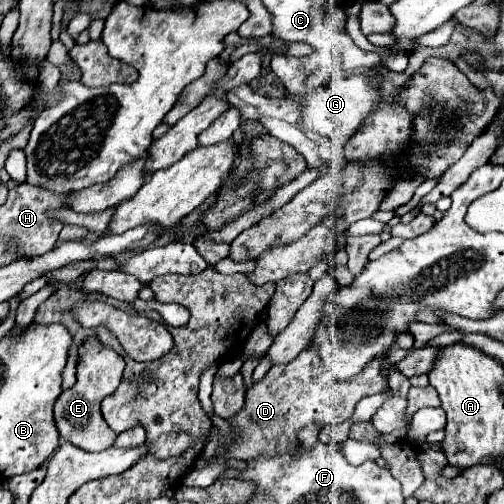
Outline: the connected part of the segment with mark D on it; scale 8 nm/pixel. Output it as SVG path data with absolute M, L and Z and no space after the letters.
M311 344L295 360L287 364L275 364L261 382L247 390L243 410L231 420L233 426L243 432L243 438L237 440L227 452L223 452L219 436L217 454L227 454L229 458L237 460L281 456L299 444L299 430L307 426L323 430L327 424L347 422L351 420L353 410L361 398L379 394L387 388L387 378L383 376L383 362L387 356L385 352L371 360L365 372L355 376L351 382L339 382L337 376L329 376L315 348L317 346Z

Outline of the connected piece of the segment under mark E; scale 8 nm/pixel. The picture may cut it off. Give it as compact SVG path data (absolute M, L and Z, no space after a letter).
M89 338L79 348L77 382L75 382L75 386L63 390L53 406L53 418L55 418L57 430L63 440L67 440L87 452L101 452L113 444L117 434L103 420L99 402L119 386L123 368L125 368L123 358L117 352L113 352L111 348L101 346L101 342L97 338Z

